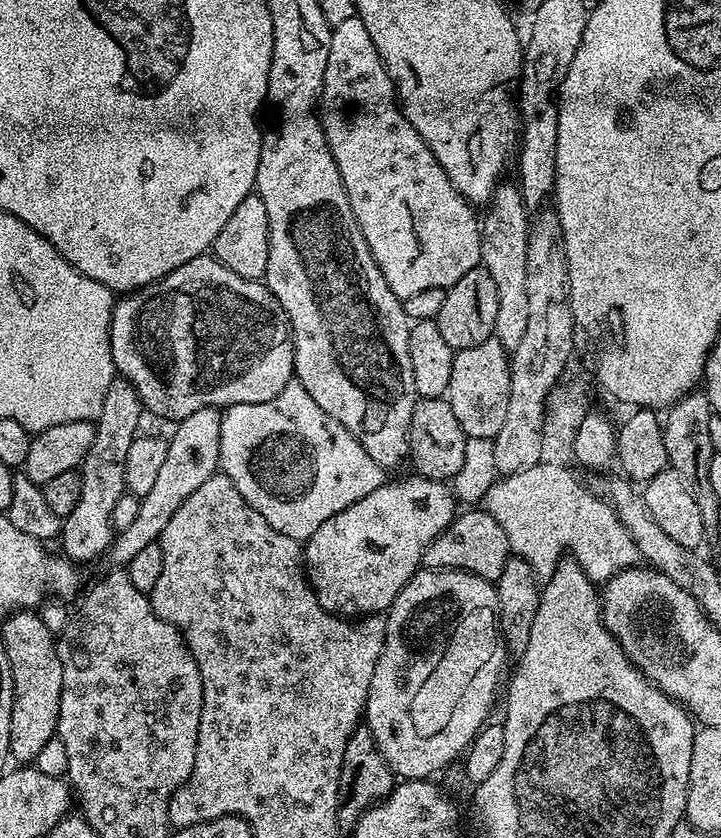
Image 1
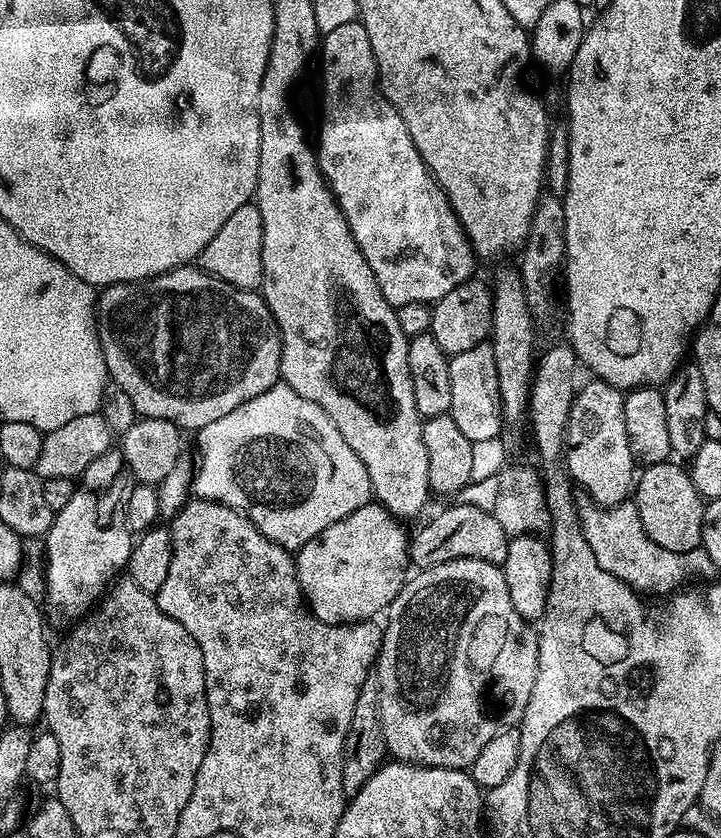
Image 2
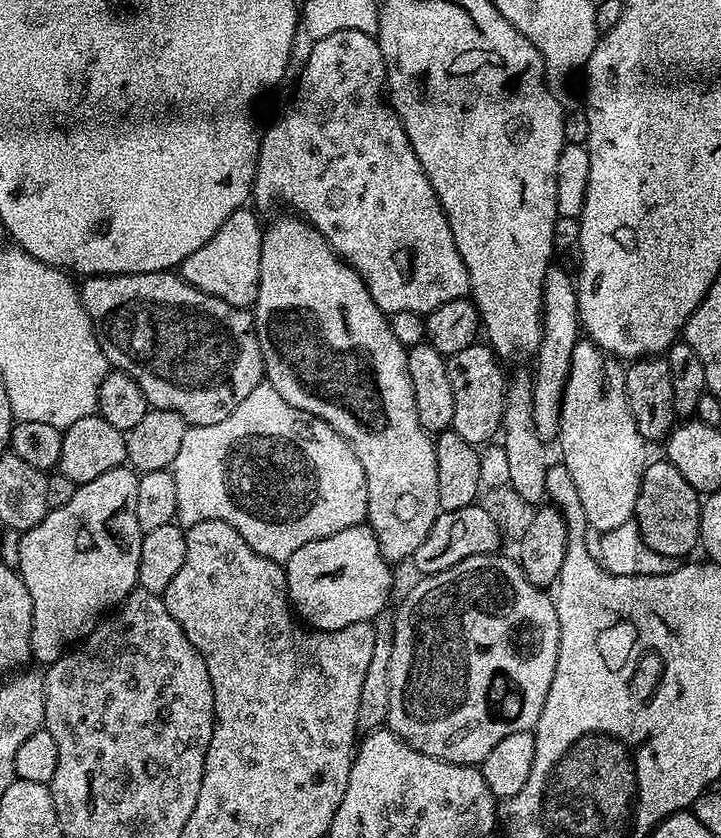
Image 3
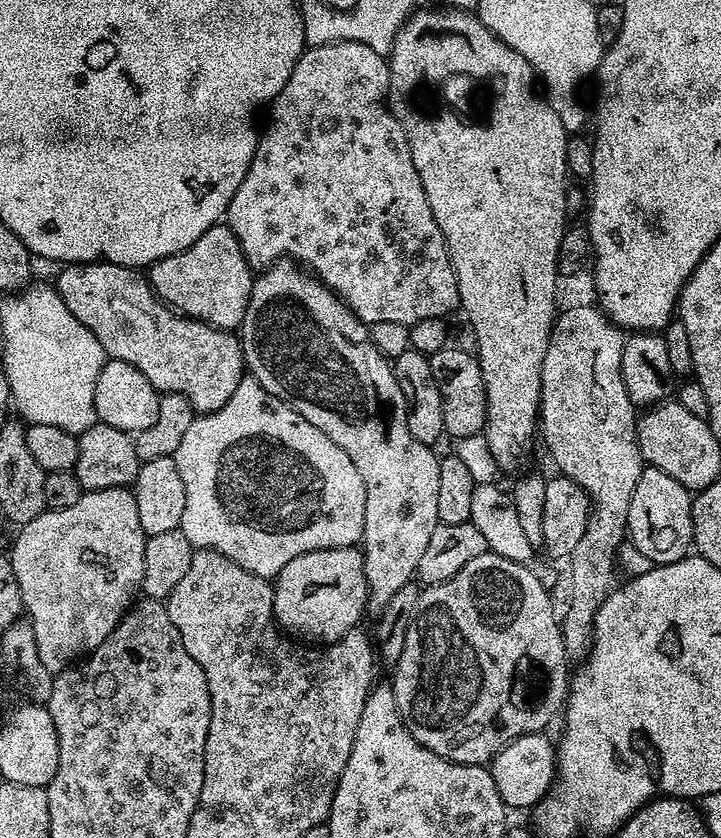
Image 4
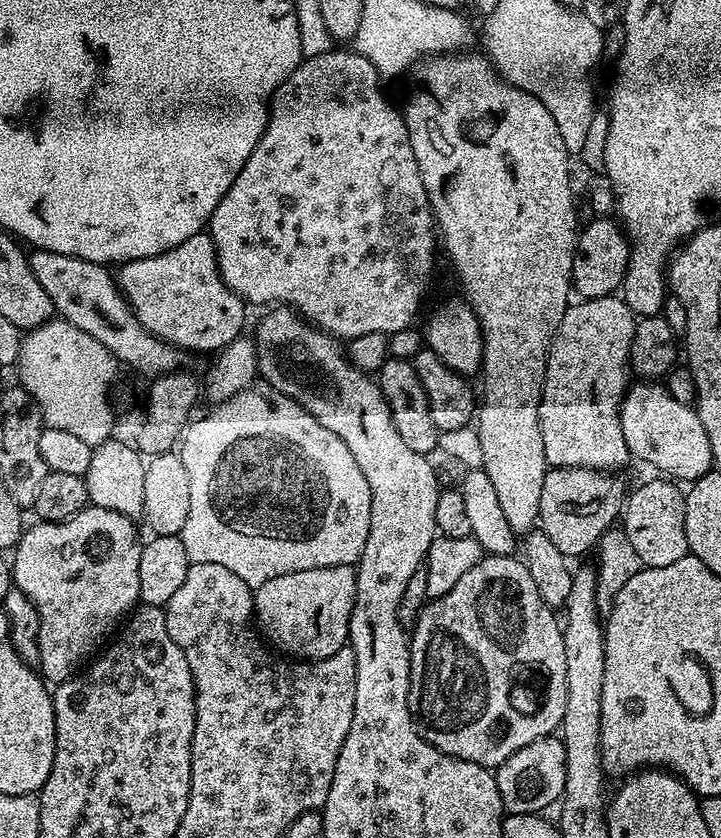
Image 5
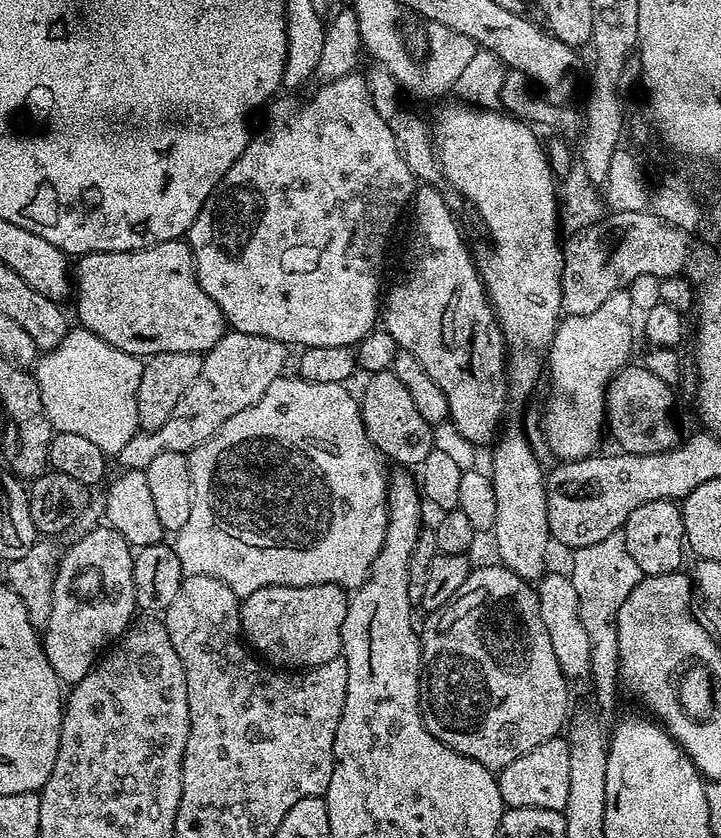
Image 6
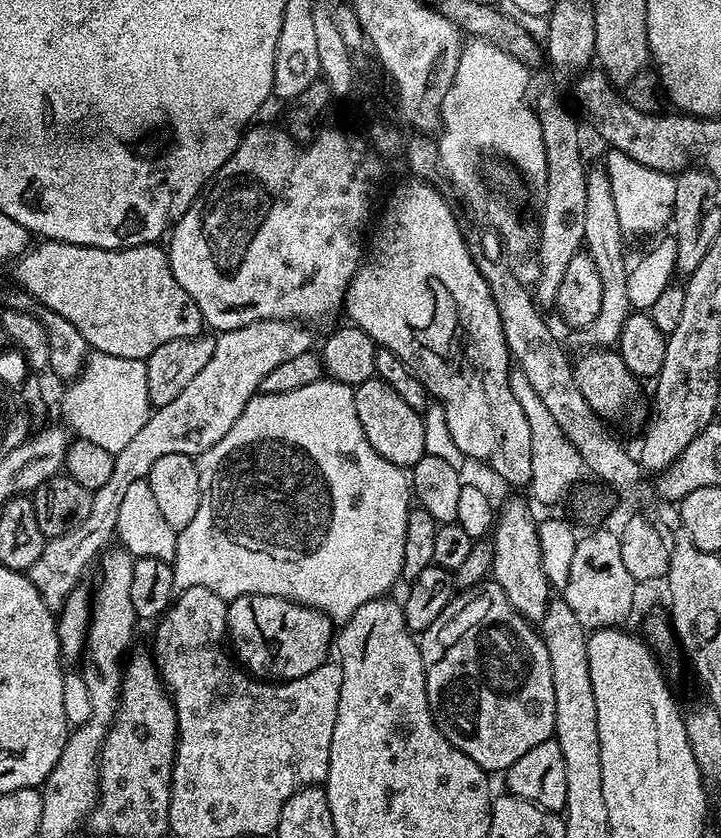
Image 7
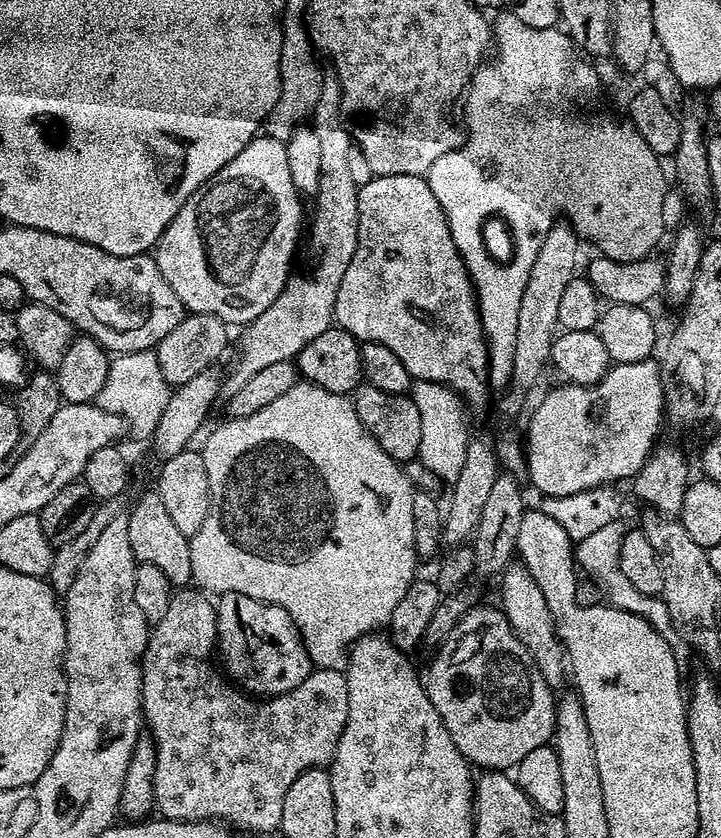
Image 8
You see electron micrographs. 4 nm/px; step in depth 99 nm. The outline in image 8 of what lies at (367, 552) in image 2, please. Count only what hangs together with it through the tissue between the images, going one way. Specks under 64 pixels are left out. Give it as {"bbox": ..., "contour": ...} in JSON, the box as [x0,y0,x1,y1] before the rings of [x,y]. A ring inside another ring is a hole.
{"bbox":[215,592,313,698],"contour":[[[237,592],[219,593],[215,601],[216,606],[216,642],[218,656],[224,659],[223,667],[228,667],[227,675],[245,693],[256,698],[281,696],[294,686],[302,686],[302,682],[313,672],[312,659],[308,657],[308,650],[304,645],[304,639],[300,636],[300,627],[282,610],[282,606],[274,606],[262,602],[258,598],[250,598],[250,594],[238,594]]]}

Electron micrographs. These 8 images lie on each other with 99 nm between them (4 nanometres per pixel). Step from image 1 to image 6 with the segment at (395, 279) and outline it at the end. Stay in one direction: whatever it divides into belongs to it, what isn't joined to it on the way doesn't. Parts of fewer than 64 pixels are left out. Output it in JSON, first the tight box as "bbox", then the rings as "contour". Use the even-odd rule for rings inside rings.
{"bbox":[186,75,418,349],"contour":[[[363,75],[342,76],[337,80],[321,83],[319,87],[320,89],[309,100],[300,101],[296,94],[284,94],[288,96],[281,95],[267,109],[268,121],[265,122],[264,129],[249,139],[246,150],[240,155],[238,162],[234,162],[234,166],[226,170],[210,198],[206,198],[198,218],[194,218],[194,222],[187,230],[186,239],[192,248],[198,282],[202,290],[206,290],[206,294],[210,294],[210,298],[214,298],[214,302],[222,310],[229,329],[242,334],[279,340],[285,346],[300,344],[301,349],[314,346],[352,348],[359,345],[360,341],[366,339],[377,327],[376,318],[378,322],[382,312],[380,287],[384,284],[384,251],[388,248],[388,239],[391,238],[404,207],[407,209],[413,203],[418,180],[400,153],[394,134],[374,110],[368,81]]]}

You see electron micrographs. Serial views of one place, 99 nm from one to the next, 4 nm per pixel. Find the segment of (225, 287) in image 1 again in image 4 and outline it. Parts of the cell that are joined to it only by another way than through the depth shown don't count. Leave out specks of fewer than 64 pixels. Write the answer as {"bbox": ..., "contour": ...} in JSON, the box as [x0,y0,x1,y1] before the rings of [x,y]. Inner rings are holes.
{"bbox":[54,264,246,413],"contour":[[[65,264],[59,269],[54,287],[66,302],[66,310],[98,338],[105,357],[130,362],[138,366],[156,391],[163,394],[182,394],[190,402],[193,413],[216,412],[230,400],[230,394],[246,378],[244,351],[240,348],[239,335],[223,328],[215,328],[193,316],[185,316],[156,297],[148,277],[143,271],[127,268],[121,264]]]}

